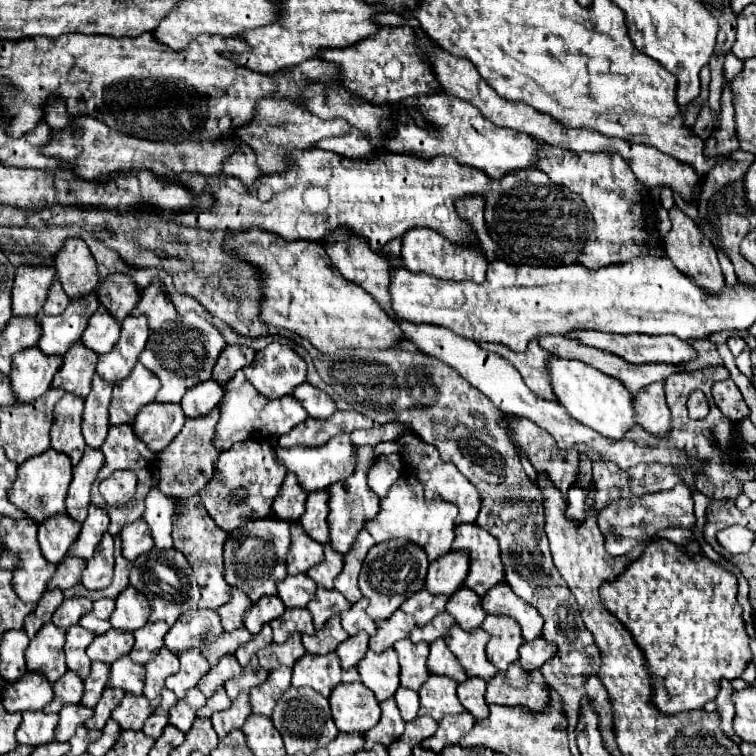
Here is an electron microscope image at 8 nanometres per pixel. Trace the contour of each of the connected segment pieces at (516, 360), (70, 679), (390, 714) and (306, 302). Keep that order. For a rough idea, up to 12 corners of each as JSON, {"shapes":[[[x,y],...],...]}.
{"shapes":[[[529,341],[523,353],[501,343],[481,347],[513,363],[535,395],[557,401],[549,385],[551,355]],[[67,671],[53,683],[55,699],[43,709],[59,713],[83,699],[83,681]],[[395,699],[381,705],[381,721],[365,735],[365,749],[391,745],[405,721]],[[321,243],[227,245],[263,271],[263,323],[321,353],[405,339]]]}

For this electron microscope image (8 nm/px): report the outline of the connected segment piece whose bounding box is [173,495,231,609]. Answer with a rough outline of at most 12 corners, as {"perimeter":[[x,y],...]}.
{"perimeter":[[199,495],[177,503],[173,543],[201,587],[199,609],[219,609],[229,535],[209,519]]}

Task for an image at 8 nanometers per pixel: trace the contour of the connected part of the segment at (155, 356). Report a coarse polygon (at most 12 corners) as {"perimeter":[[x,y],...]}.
{"perimeter":[[193,311],[151,331],[139,361],[179,403],[211,379],[223,335]]}

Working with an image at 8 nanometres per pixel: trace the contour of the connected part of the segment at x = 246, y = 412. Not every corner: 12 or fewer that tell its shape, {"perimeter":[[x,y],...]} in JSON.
{"perimeter":[[243,371],[227,383],[215,445],[275,439],[309,415],[267,399]]}

